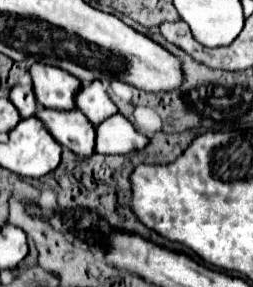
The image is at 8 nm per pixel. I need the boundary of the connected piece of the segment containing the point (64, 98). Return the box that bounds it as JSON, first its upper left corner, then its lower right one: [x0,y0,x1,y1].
[30,63,80,109]

